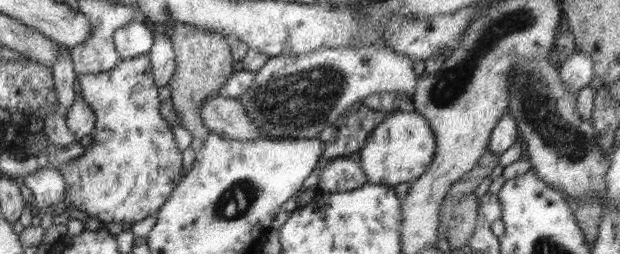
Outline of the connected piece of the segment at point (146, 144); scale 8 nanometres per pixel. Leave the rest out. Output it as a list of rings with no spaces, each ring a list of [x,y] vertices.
[[[146,56],[121,60],[114,69],[102,73],[77,74],[82,87],[81,96],[89,102],[97,118],[96,128],[91,133],[92,145],[75,160],[59,167],[66,182],[66,198],[72,207],[96,217],[101,223],[123,221],[135,224],[148,215],[161,211],[177,188],[182,177],[182,153],[174,141],[168,121],[160,115],[158,86],[153,77],[153,66]]]

